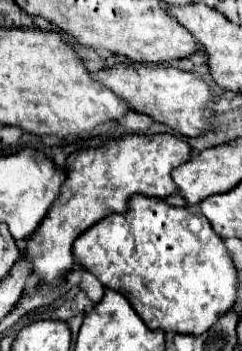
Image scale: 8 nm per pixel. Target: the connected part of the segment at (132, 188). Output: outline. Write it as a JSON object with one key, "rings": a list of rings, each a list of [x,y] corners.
{"rings":[[[154,134],[154,136],[124,136],[116,140],[114,146],[102,146],[96,150],[78,150],[70,154],[66,160],[66,182],[62,186],[62,194],[58,202],[54,204],[54,208],[50,210],[50,214],[46,214],[38,230],[26,242],[24,256],[32,262],[32,274],[38,276],[40,284],[60,286],[66,280],[66,274],[74,266],[74,254],[72,254],[74,240],[92,224],[102,220],[106,214],[126,212],[128,198],[132,198],[138,192],[144,196],[156,196],[156,198],[174,194],[176,184],[170,172],[188,160],[188,152],[190,152],[190,146],[182,138],[176,138],[172,134]]]}

